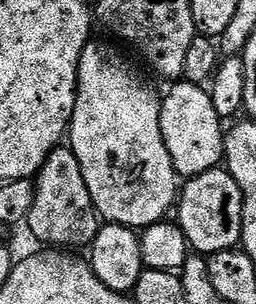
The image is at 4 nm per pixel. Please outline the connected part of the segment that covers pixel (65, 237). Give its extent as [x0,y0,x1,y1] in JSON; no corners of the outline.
[26,146,102,250]

